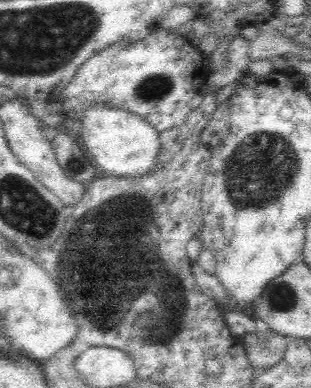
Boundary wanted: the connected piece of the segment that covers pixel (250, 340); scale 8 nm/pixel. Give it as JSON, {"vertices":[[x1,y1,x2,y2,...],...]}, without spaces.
{"vertices":[[259,326,254,333,244,335,241,341,252,368,260,371,274,366,285,357,289,338]]}

